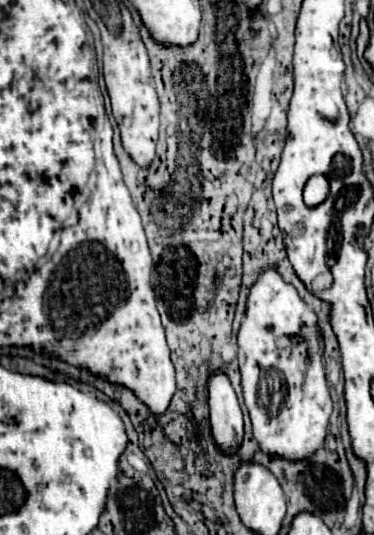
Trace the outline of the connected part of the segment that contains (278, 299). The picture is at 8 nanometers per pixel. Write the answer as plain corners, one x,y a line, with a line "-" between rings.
274,265
266,267
250,287
246,301
246,317
238,333
238,347
246,355
244,365
240,365
244,403
252,419
254,437
260,443
262,451
274,453
278,457
298,459
306,457
306,453
314,453
314,449
320,449
332,413
332,399
322,363
324,339
318,327
318,315
298,295
296,287
282,279

